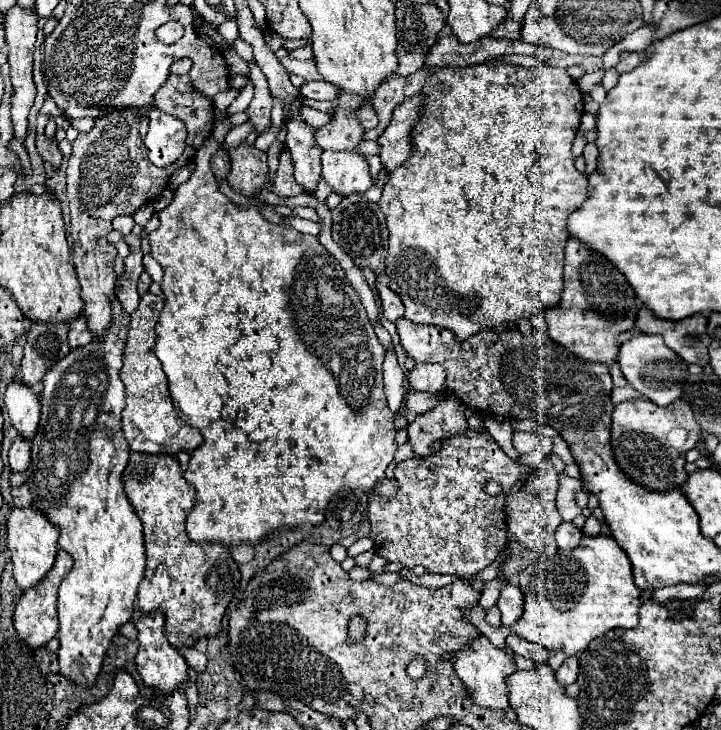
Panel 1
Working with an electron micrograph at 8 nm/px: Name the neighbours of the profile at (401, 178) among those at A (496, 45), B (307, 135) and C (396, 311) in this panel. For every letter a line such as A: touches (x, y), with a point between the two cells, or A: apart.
A: touches (461, 65)
B: apart
C: touches (399, 297)

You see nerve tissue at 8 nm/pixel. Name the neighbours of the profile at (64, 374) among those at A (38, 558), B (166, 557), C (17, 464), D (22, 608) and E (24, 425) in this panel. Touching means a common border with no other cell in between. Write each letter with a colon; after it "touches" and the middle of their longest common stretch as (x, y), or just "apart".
A: touches (50, 522)
B: touches (141, 525)
C: touches (30, 456)
D: touches (59, 586)
E: touches (39, 417)

